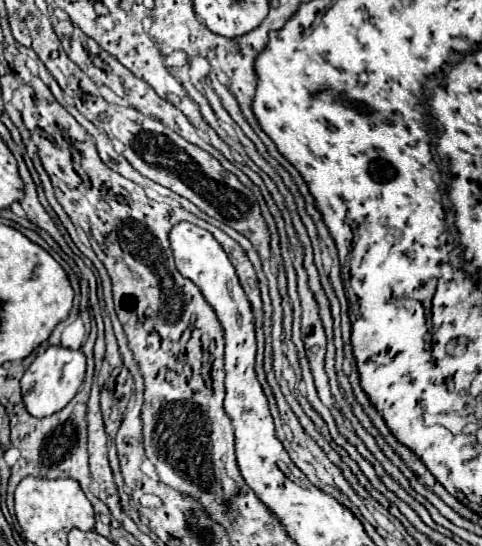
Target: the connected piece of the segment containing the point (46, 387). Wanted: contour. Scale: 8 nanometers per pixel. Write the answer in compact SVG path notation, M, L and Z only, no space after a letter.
M50 346L44 354L36 356L36 360L22 376L22 398L26 410L36 418L44 418L62 410L76 396L80 384L84 382L84 374L86 374L86 356L82 354L82 350Z

